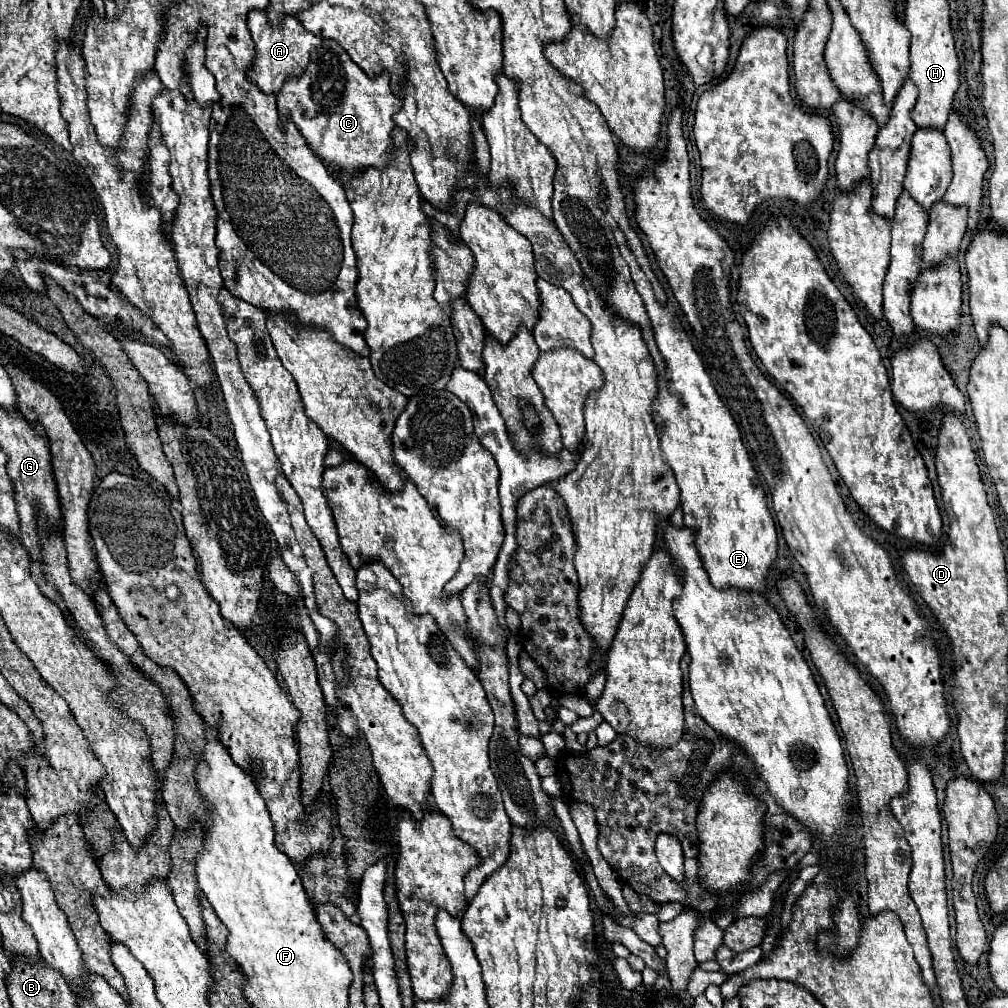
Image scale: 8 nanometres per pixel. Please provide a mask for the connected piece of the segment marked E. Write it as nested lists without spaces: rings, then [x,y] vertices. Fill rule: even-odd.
[[[617,225],[611,227],[617,245],[631,269],[637,293],[643,297],[653,337],[665,363],[665,371],[657,375],[657,397],[651,407],[665,459],[681,487],[685,525],[697,531],[695,543],[713,587],[737,587],[763,595],[767,573],[771,571],[771,563],[777,557],[777,531],[767,509],[761,481],[743,445],[739,427],[729,409],[719,399],[701,357],[681,327],[681,321],[671,309],[657,301],[647,275],[641,271],[625,241],[623,231]],[[691,421],[699,421],[703,429],[691,429]]]

